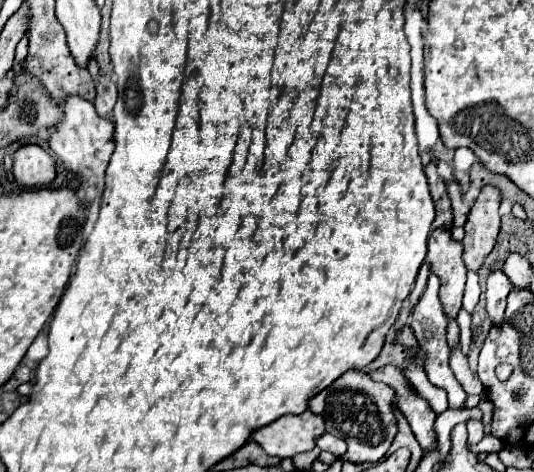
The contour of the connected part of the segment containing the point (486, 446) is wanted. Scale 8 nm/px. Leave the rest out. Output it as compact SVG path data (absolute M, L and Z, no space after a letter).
M492 435L483 437L483 441L479 441L477 445L469 445L469 451L471 451L471 453L475 453L475 455L479 455L479 453L482 452L498 453L503 448L504 443L500 439Z

